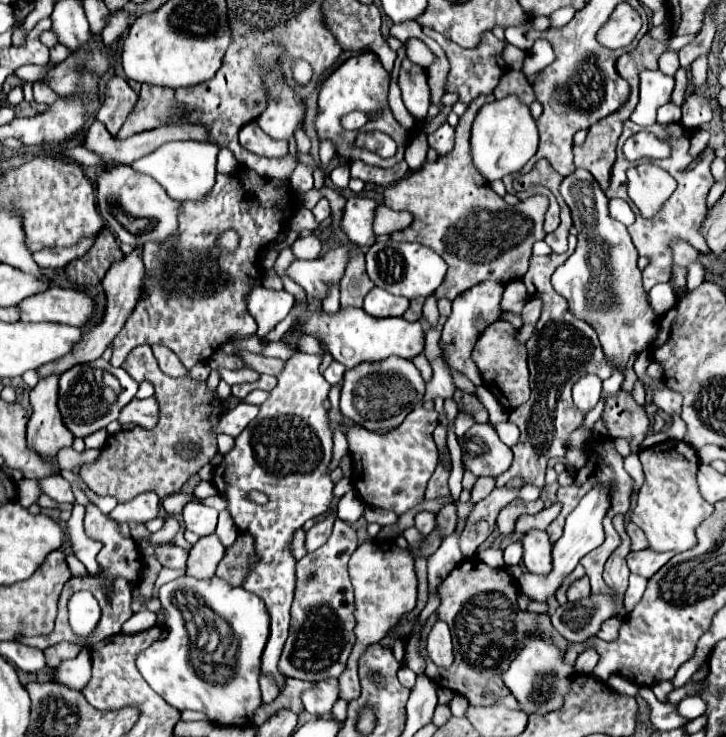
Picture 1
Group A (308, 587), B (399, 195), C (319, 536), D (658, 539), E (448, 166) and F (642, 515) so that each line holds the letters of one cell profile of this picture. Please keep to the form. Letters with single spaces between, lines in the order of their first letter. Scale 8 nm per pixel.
A
B E
C
D F

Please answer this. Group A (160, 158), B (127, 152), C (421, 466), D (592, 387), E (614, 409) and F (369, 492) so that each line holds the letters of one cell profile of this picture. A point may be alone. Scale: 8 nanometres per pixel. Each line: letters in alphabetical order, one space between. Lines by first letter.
A
B
C F
D
E

